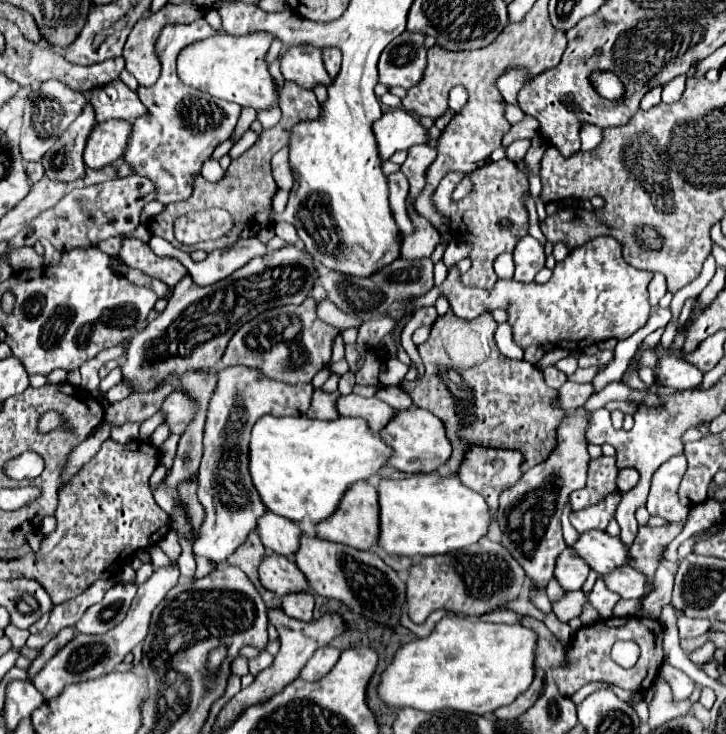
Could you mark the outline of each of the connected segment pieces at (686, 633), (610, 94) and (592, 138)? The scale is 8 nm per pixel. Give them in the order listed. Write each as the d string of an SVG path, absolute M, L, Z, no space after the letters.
M680 616L678 618L678 628L680 628L680 636L682 638L694 638L694 636L700 636L700 634L708 632L710 622L708 620L692 620L692 618Z
M596 72L590 80L592 80L594 88L608 100L618 100L624 94L624 86L622 86L620 78L612 72Z
M582 124L580 138L582 138L582 150L594 150L602 140L602 130L594 124Z

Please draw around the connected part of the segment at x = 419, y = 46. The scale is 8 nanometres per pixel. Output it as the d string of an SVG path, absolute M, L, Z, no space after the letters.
M406 30L402 32L402 36L392 40L380 56L378 62L380 84L402 86L408 90L420 82L424 68L426 68L424 36Z

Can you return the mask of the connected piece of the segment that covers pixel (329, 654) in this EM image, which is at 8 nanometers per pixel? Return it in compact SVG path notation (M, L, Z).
M322 646L322 648L318 648L318 650L314 652L314 656L312 656L312 658L306 662L306 666L302 668L300 678L308 680L308 682L314 682L314 680L326 676L326 674L334 668L334 664L338 662L338 658L340 658L340 650L338 650L338 648L332 648L332 646Z

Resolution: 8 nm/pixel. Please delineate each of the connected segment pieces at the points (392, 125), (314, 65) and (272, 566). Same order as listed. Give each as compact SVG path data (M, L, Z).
M402 108L384 112L382 118L374 122L372 130L382 160L388 160L398 150L408 150L412 144L424 144L428 138L418 118Z
M294 46L282 52L280 70L286 80L294 80L304 88L314 88L316 84L332 84L324 64L322 64L322 50L304 46Z
M278 554L264 556L264 560L258 568L258 574L260 574L262 586L266 590L274 592L276 596L286 596L292 592L308 590L308 582L306 582L304 574L286 556L278 556Z

